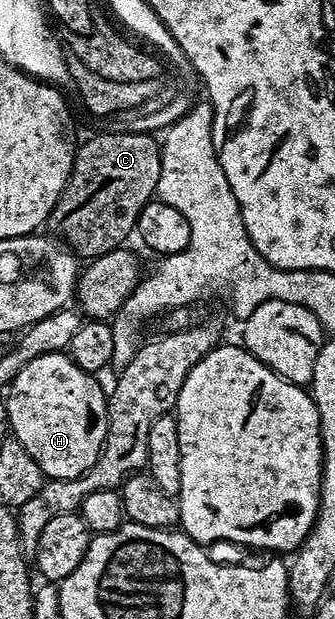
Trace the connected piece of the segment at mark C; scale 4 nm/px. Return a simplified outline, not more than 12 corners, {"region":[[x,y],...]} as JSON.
{"region":[[95,135],[76,150],[50,234],[87,261],[156,198],[161,143]]}

